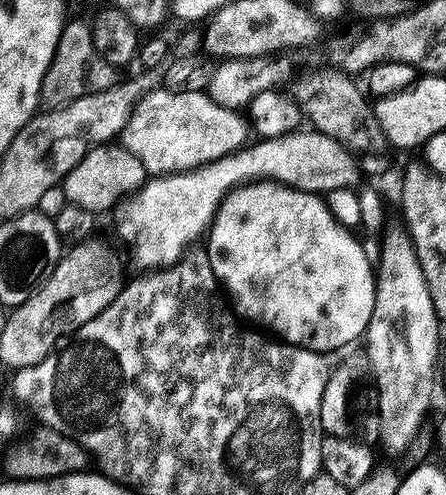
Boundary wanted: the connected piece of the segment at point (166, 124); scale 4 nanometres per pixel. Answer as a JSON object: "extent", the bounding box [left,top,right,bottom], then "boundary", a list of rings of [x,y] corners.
{"extent":[119,88,247,176],"boundary":[[[160,88],[161,90],[153,90],[150,94],[142,93],[138,97],[136,105],[133,110],[129,113],[129,119],[127,119],[124,130],[121,131],[119,135],[120,145],[123,146],[130,154],[133,154],[138,160],[143,164],[146,175],[149,176],[170,176],[173,174],[179,174],[182,172],[188,172],[190,170],[197,169],[198,166],[203,166],[207,162],[212,162],[214,158],[224,158],[225,155],[231,154],[242,149],[242,146],[246,143],[245,139],[245,126],[247,130],[247,122],[244,117],[238,111],[228,110],[223,108],[219,104],[215,104],[211,99],[209,99],[206,93],[199,90],[179,90],[172,91],[168,88]]]}

